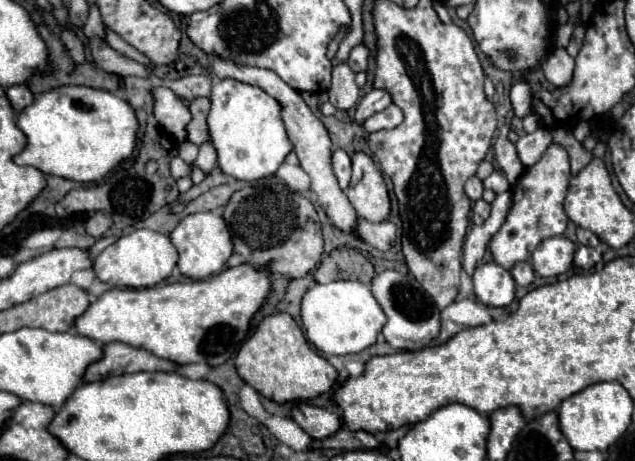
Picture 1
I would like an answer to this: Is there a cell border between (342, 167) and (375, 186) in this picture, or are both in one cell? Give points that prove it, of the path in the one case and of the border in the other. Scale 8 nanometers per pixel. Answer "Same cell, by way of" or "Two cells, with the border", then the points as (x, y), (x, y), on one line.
Two cells, with the border (344, 191), (349, 187), (352, 178), (352, 160), (350, 155)

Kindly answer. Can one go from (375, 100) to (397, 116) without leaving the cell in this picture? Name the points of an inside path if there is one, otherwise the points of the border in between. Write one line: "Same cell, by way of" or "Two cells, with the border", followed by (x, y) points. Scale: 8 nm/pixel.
Two cells, with the border (361, 124), (365, 123), (365, 120), (368, 120), (373, 114), (385, 110), (385, 108), (388, 108), (393, 103)

